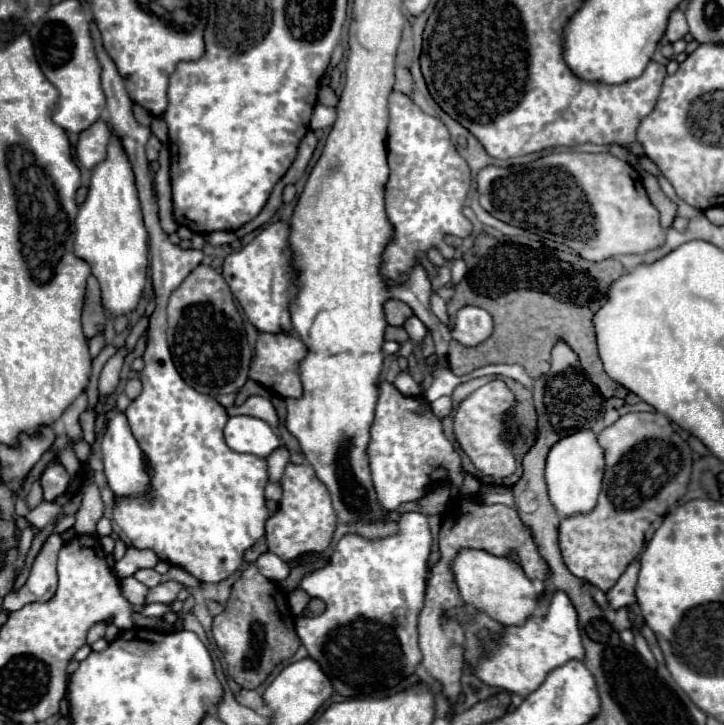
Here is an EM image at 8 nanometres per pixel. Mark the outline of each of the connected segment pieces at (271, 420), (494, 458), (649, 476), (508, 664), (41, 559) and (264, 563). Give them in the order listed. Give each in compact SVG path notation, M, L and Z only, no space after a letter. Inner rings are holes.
M250 396L242 406L233 406L226 408L229 416L248 415L254 418L264 420L266 424L270 424L272 428L278 428L278 416L276 410L272 406L272 402L264 396Z
M494 380L474 394L470 394L456 410L454 416L454 434L460 444L460 448L470 456L474 466L486 474L486 476L496 476L496 478L506 478L514 474L516 462L512 458L512 452L506 448L502 440L502 414L510 410L514 404L514 394L508 390L508 386L502 380Z
M630 412L620 416L618 422L600 432L600 446L606 454L606 476L598 504L588 514L562 518L558 544L564 564L574 576L590 582L602 592L608 592L618 582L626 566L642 552L650 524L664 516L686 494L692 472L692 450L674 432L670 420L658 412Z
M556 592L544 618L532 616L524 626L506 628L502 642L492 646L490 654L480 660L476 674L488 686L498 686L508 692L528 696L546 680L554 668L564 666L570 660L584 660L584 646L580 640L578 618L572 602L564 592Z
M61 535L48 536L48 540L44 542L42 550L38 552L38 556L30 568L30 576L28 576L26 584L4 596L4 610L14 612L30 602L46 602L54 596L56 582L58 582L56 558L58 558L58 550L62 548L62 544L64 544L64 540Z
M264 552L258 560L256 560L256 566L258 566L258 570L268 578L268 580L272 580L272 582L280 582L280 580L284 580L286 576L288 576L288 572L290 572L290 566L286 564L286 562L282 562L276 554L272 554L272 552Z

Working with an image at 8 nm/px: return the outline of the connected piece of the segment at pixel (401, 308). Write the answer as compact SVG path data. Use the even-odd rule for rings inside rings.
M390 300L384 304L384 314L386 314L386 320L388 324L392 326L404 326L404 322L414 316L412 308L400 300Z

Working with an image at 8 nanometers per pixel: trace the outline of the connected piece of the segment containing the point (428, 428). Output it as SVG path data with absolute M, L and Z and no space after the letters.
M388 382L380 384L376 414L370 428L368 462L374 490L384 510L396 510L404 502L422 498L428 490L428 478L432 482L462 484L460 456L446 440L442 422L432 414L430 404L420 396L402 396Z

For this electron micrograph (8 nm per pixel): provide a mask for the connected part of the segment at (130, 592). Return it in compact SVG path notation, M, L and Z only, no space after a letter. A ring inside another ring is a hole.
M124 578L122 580L122 590L124 590L124 596L128 598L130 604L136 604L136 606L142 606L146 604L146 594L148 594L148 588L138 582L136 578Z

